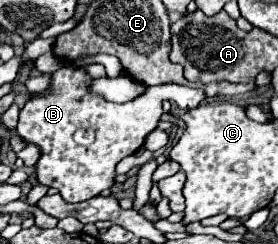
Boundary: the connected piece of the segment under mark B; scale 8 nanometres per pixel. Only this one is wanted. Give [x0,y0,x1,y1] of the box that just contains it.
[16,67,206,203]

